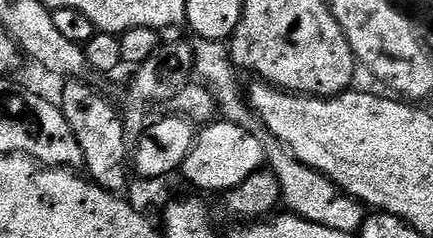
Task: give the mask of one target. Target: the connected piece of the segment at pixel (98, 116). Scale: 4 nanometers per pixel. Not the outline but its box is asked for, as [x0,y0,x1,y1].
[59,79,129,193]

